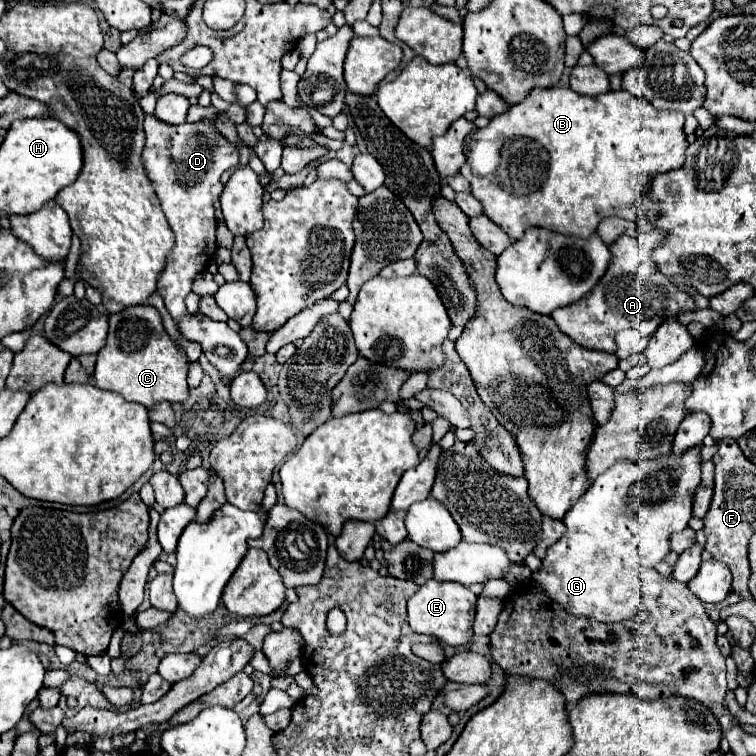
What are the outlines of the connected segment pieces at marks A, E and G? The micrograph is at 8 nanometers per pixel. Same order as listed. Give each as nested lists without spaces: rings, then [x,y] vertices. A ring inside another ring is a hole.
[[[640,232],[636,238],[620,236],[614,244],[610,244],[610,266],[600,278],[600,282],[576,304],[566,308],[556,308],[550,316],[558,324],[558,328],[568,334],[574,342],[582,344],[590,350],[616,352],[614,336],[624,328],[636,328],[644,334],[650,334],[664,322],[668,316],[676,316],[680,312],[694,312],[696,302],[692,294],[684,294],[678,290],[654,264],[652,248],[664,240],[664,232]]]
[[[428,580],[420,590],[408,600],[408,622],[420,634],[430,634],[438,638],[442,644],[462,646],[468,644],[474,630],[474,614],[476,614],[476,594],[466,586],[456,582],[436,582]]]
[[[700,446],[686,450],[682,458],[646,460],[640,464],[616,462],[608,472],[600,474],[594,484],[580,496],[580,500],[566,512],[566,534],[548,548],[542,566],[532,574],[532,586],[544,588],[554,602],[558,602],[570,616],[586,616],[598,622],[622,622],[638,614],[642,602],[642,588],[638,570],[642,566],[654,568],[670,552],[670,536],[682,532],[692,516],[692,496],[700,484]],[[634,506],[640,510],[634,514]]]

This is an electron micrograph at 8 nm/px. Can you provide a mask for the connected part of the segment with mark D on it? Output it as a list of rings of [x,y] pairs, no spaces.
[[[152,114],[144,120],[146,146],[142,152],[142,164],[152,182],[156,196],[160,200],[162,212],[174,232],[174,248],[166,256],[166,266],[158,278],[158,292],[174,320],[186,312],[184,298],[192,292],[194,276],[204,272],[216,252],[216,218],[212,202],[220,198],[222,184],[220,176],[232,166],[238,166],[238,148],[228,142],[212,120],[202,120],[198,124],[160,124]]]

